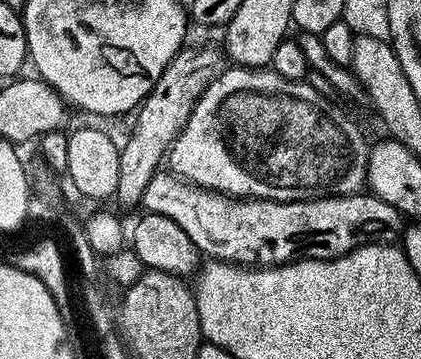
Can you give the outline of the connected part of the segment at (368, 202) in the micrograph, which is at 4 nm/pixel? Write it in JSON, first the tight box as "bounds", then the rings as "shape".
{"bounds":[140,170,405,268],"shape":[[[169,170],[155,173],[140,200],[142,209],[175,218],[185,234],[192,240],[199,254],[225,264],[238,264],[244,268],[275,268],[279,264],[293,264],[297,260],[332,260],[341,258],[366,244],[395,244],[403,235],[405,217],[389,202],[370,194],[354,196],[330,196],[316,200],[252,200],[225,196],[222,192],[210,192],[196,184],[180,183],[179,213],[175,212],[175,184],[177,178]]]}

